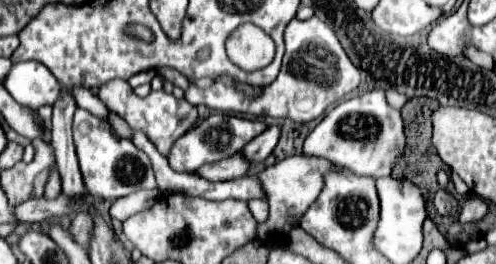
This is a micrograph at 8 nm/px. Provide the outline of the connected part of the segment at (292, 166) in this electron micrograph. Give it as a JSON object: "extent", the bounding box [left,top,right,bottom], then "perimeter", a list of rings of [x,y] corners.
{"extent":[257,154,339,240],"perimeter":[[[301,154],[301,156],[291,156],[281,162],[275,162],[273,166],[257,174],[267,192],[267,202],[269,202],[269,218],[265,222],[265,228],[257,228],[257,238],[265,240],[271,236],[287,236],[289,230],[293,230],[295,218],[303,216],[319,196],[323,188],[323,174],[329,172],[339,172],[339,168],[331,166],[331,162],[327,162],[325,158]]]}

